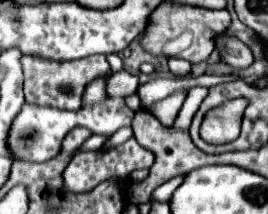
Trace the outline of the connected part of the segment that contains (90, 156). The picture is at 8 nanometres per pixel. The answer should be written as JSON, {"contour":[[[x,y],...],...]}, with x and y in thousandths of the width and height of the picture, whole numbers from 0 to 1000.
{"contour":[[[500,645],[470,654],[463,673],[448,673],[425,701],[373,710],[373,701],[287,715],[261,766],[239,785],[231,804],[231,841],[239,841],[239,897],[336,897],[343,879],[358,879],[373,850],[410,841],[410,832],[470,832],[485,804],[515,794],[515,785],[560,785],[575,757],[575,720],[560,720],[560,701],[530,692]]]}

